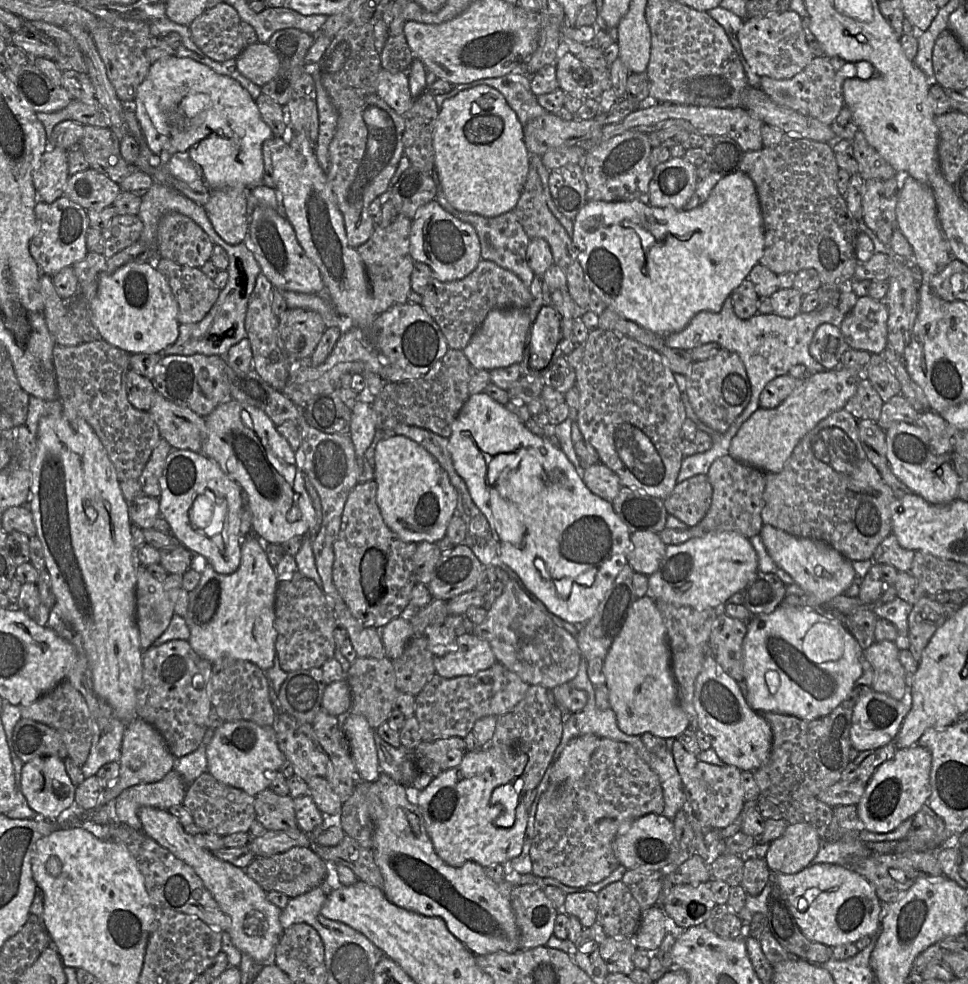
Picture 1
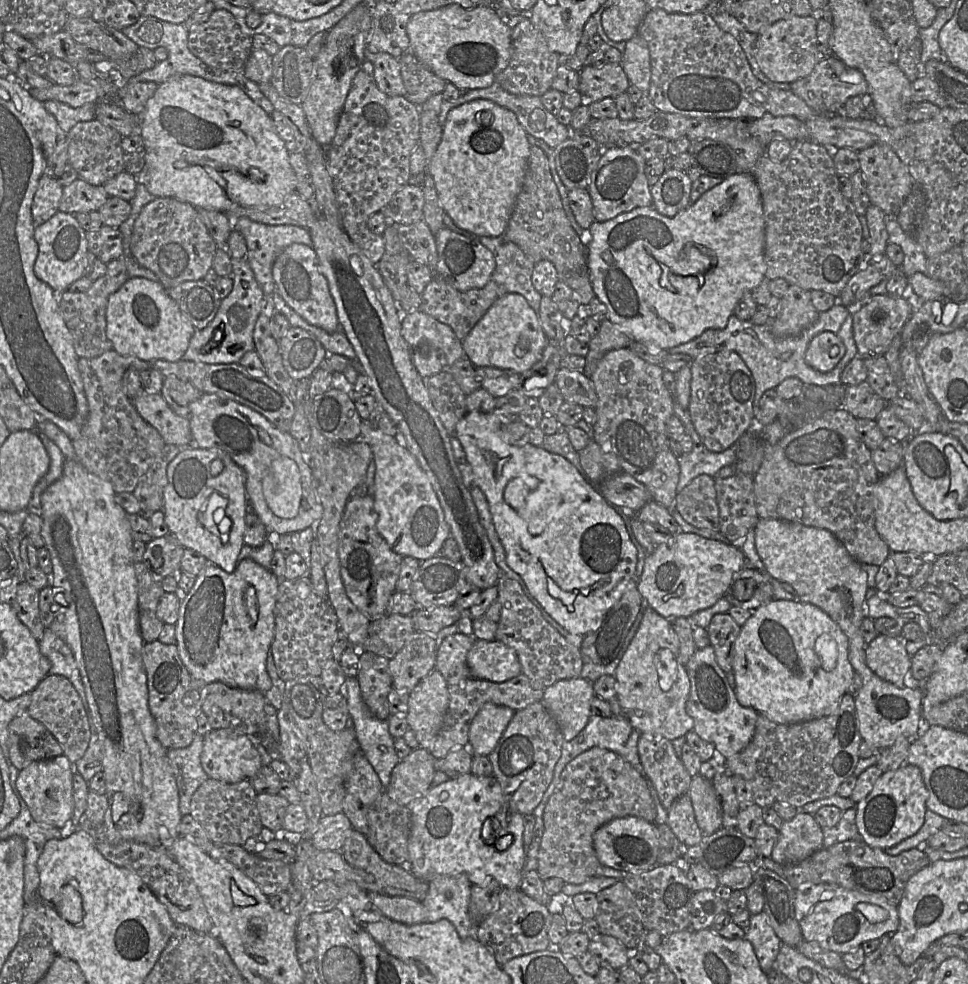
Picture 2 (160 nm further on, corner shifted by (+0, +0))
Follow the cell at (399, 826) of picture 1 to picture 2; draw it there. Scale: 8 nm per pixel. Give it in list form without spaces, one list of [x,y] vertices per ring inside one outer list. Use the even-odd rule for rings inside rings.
[[[466,874],[437,875],[426,882],[428,884],[428,892],[421,902],[425,909],[426,922],[433,923],[441,919],[447,919],[454,925],[461,938],[475,936],[476,924],[469,913],[472,883],[468,876]]]

